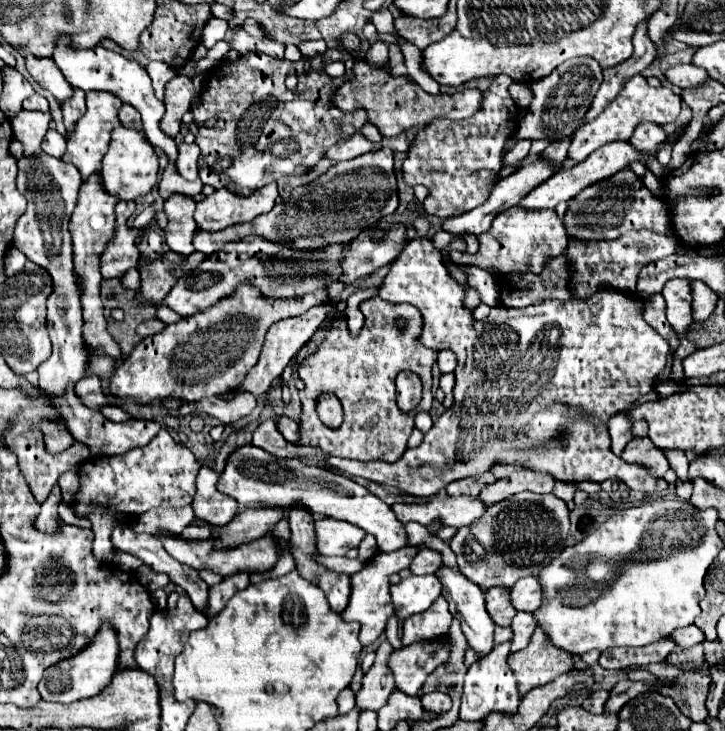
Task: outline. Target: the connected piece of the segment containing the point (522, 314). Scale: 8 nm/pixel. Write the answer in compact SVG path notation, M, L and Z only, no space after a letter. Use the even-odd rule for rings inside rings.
M412 239L400 257L392 263L390 273L386 275L380 297L384 301L392 303L412 303L418 307L424 317L424 329L422 329L422 345L442 351L450 349L458 357L456 367L456 387L454 387L454 405L432 425L432 429L424 435L422 443L414 449L408 449L396 465L384 465L382 461L376 463L362 463L362 461L344 461L336 457L318 457L310 459L316 463L326 463L336 469L344 469L348 475L358 475L374 483L398 483L398 487L410 495L416 497L432 497L438 491L446 489L448 483L478 475L484 471L490 471L496 459L504 459L508 463L520 463L528 465L532 469L538 469L542 473L554 475L554 481L566 481L566 483L582 483L582 481L596 481L602 483L606 479L616 479L628 485L628 489L634 491L664 491L668 489L668 483L664 479L654 479L644 467L630 465L616 457L610 451L610 437L608 433L596 433L592 425L576 425L572 429L572 441L568 441L568 449L560 449L560 453L544 453L540 457L538 453L516 453L508 449L508 441L512 441L514 433L530 421L532 413L536 409L550 405L552 401L568 401L570 405L584 405L588 411L594 411L596 417L600 417L602 425L608 423L608 419L628 409L632 403L636 403L642 395L652 391L652 385L656 377L666 367L666 357L670 351L670 345L666 339L662 339L642 317L640 309L642 303L634 297L628 297L620 291L598 291L596 297L588 301L542 301L540 305L528 307L528 309L506 309L501 305L491 308L489 316L484 321L474 321L472 313L464 309L464 287L458 285L457 281L450 277L448 270L442 265L440 253L432 247L430 239ZM476 387L488 387L488 397L482 395ZM340 463L352 463L354 469L340 467Z

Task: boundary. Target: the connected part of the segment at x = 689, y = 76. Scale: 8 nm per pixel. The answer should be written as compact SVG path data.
M674 65L664 73L664 79L682 89L692 89L692 85L700 85L700 81L706 81L708 75L704 73L704 69L696 69L694 65Z

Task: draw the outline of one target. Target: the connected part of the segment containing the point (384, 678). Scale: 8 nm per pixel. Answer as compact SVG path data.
M384 641L378 651L376 651L376 663L374 667L364 675L362 679L362 687L356 693L356 707L360 711L378 711L388 703L388 697L394 691L394 681L392 681L392 673L388 673L388 665L384 665L384 661L388 661L388 653L394 651L389 641Z

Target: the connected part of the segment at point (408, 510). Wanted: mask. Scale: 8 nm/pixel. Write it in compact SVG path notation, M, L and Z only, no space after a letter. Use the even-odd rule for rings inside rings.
M432 497L426 503L398 503L392 507L394 513L398 513L398 521L400 523L410 523L416 521L424 527L430 527L432 523L440 523L444 527L468 527L472 525L476 519L482 517L484 513L484 505L478 499L472 497L446 497L446 499L438 499Z

